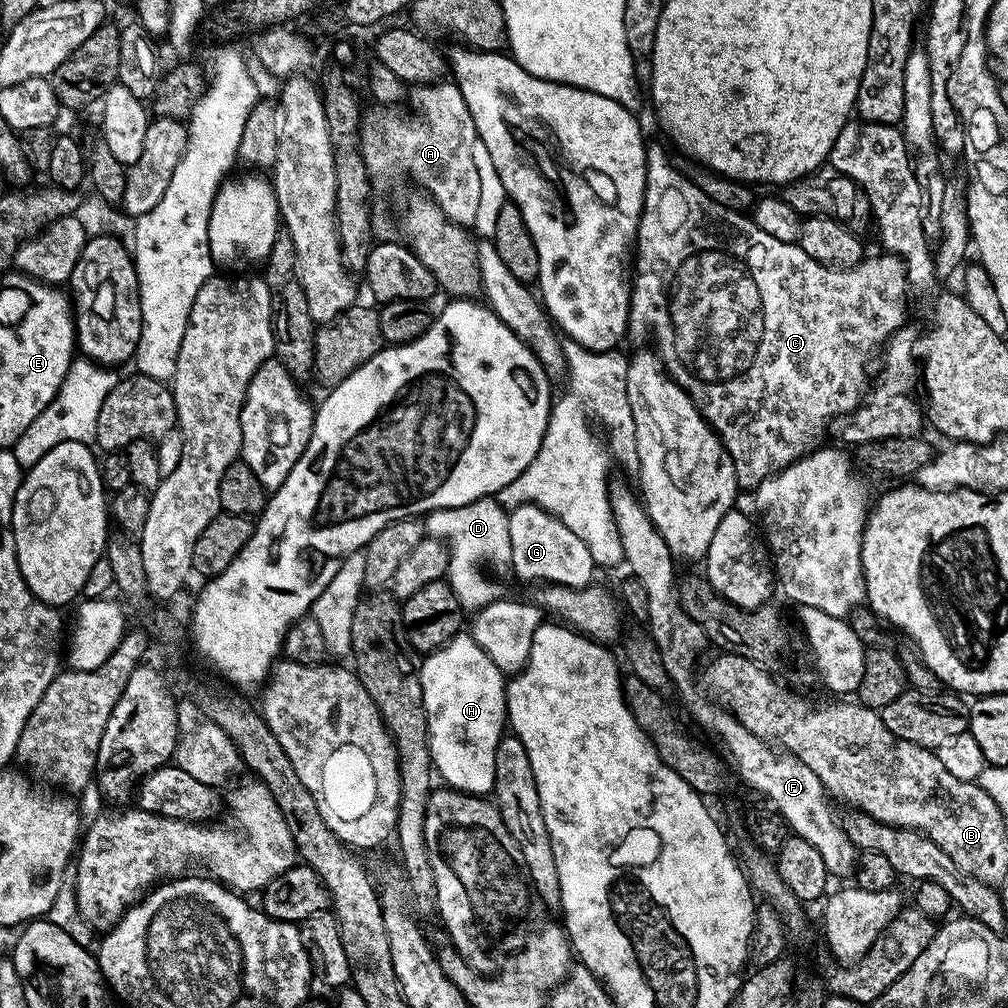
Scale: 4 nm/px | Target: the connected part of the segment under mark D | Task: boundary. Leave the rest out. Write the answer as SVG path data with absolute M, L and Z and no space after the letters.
M484 496L481 500L475 500L466 506L443 508L431 513L430 524L433 537L452 542L446 579L456 591L460 605L465 610L479 610L494 603L501 595L500 588L480 573L480 564L488 563L496 568L507 569L512 563L508 512L500 505L499 499Z

